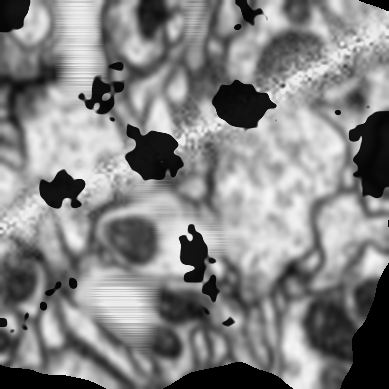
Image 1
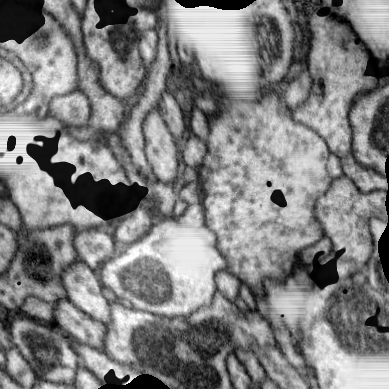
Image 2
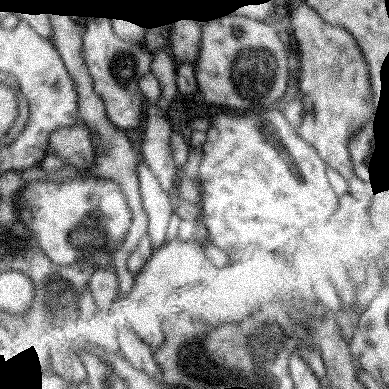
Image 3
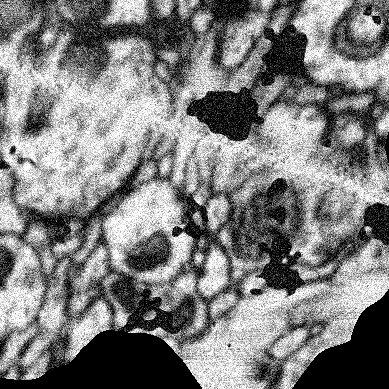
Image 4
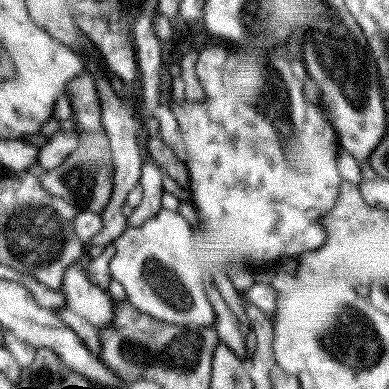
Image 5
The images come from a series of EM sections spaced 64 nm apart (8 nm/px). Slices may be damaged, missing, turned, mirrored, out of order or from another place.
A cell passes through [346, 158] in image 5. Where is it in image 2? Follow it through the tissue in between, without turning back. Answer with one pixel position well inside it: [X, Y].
[336, 171]

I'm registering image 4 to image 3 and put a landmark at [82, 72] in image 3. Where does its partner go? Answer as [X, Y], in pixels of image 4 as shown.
[277, 6]

